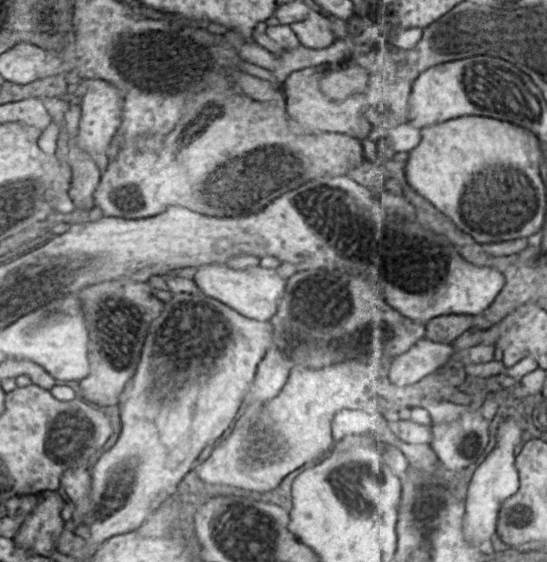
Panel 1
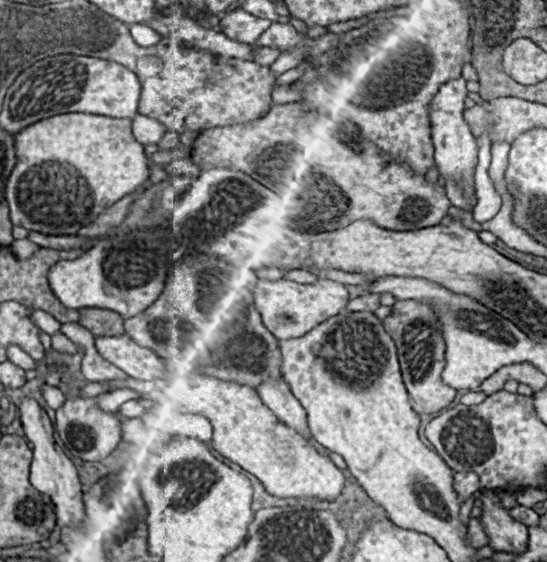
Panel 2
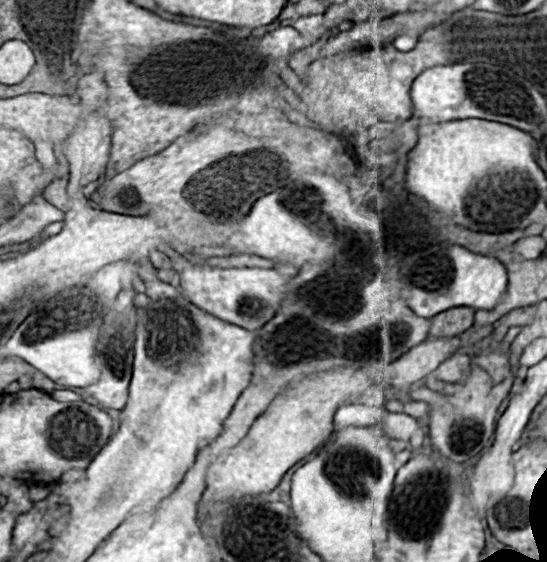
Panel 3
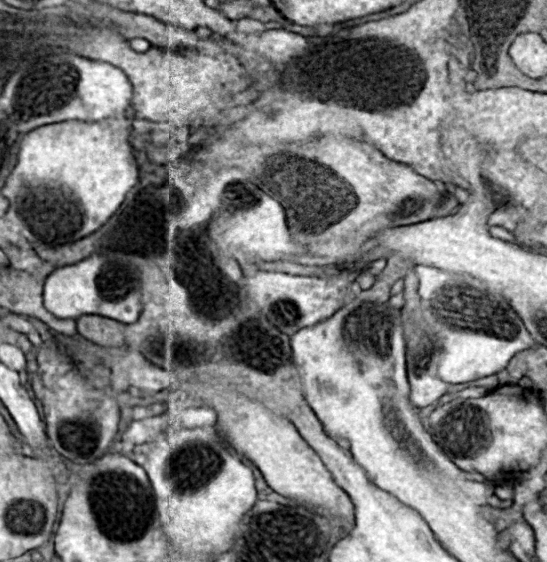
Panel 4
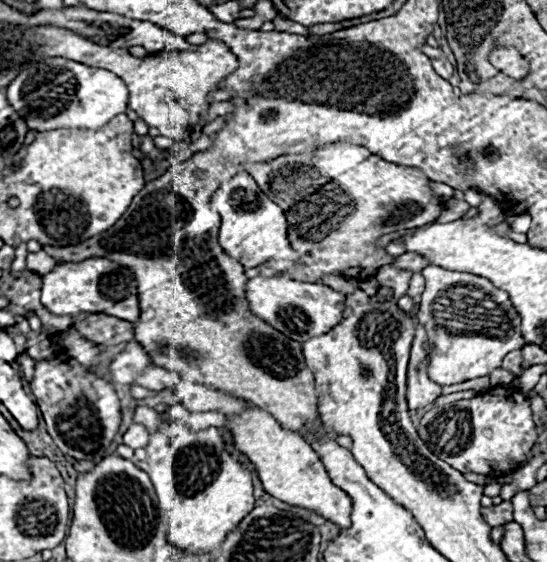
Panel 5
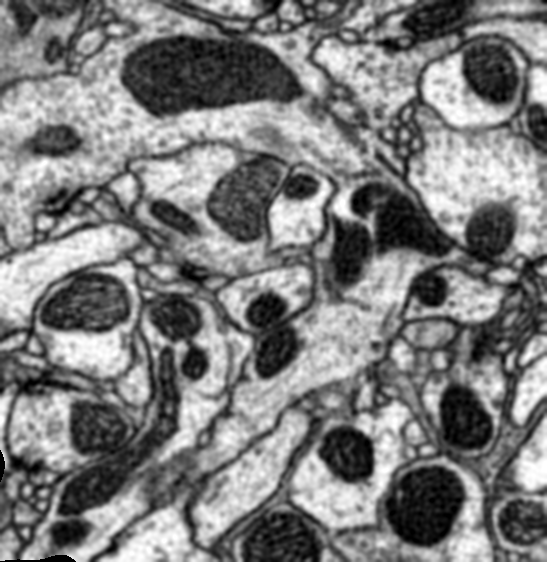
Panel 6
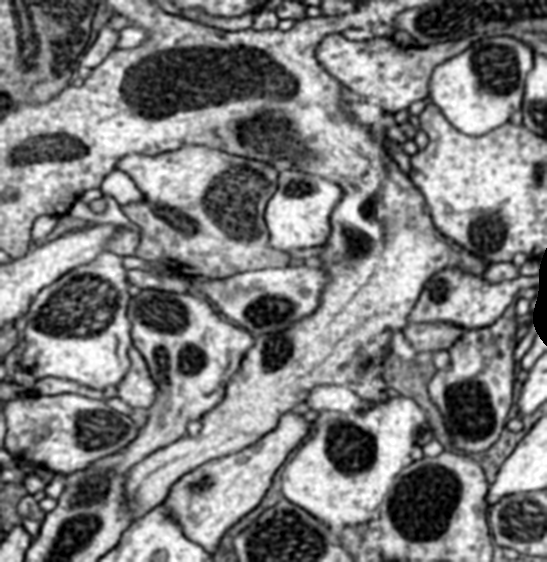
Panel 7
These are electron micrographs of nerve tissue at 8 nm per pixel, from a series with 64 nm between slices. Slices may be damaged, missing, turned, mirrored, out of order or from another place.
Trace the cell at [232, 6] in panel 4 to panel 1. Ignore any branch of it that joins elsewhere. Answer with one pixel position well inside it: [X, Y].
[287, 14]

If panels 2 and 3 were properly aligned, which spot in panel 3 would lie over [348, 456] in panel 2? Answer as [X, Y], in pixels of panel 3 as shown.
[194, 448]

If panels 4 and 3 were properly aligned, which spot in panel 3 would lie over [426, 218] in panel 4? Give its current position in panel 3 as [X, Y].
[117, 211]

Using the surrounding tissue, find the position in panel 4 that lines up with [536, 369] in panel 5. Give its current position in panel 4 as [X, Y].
[545, 368]

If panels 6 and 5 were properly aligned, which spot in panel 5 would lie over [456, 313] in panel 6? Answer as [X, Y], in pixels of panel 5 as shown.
[82, 307]

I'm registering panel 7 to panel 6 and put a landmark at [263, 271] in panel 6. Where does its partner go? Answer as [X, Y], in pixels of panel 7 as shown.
[259, 272]

